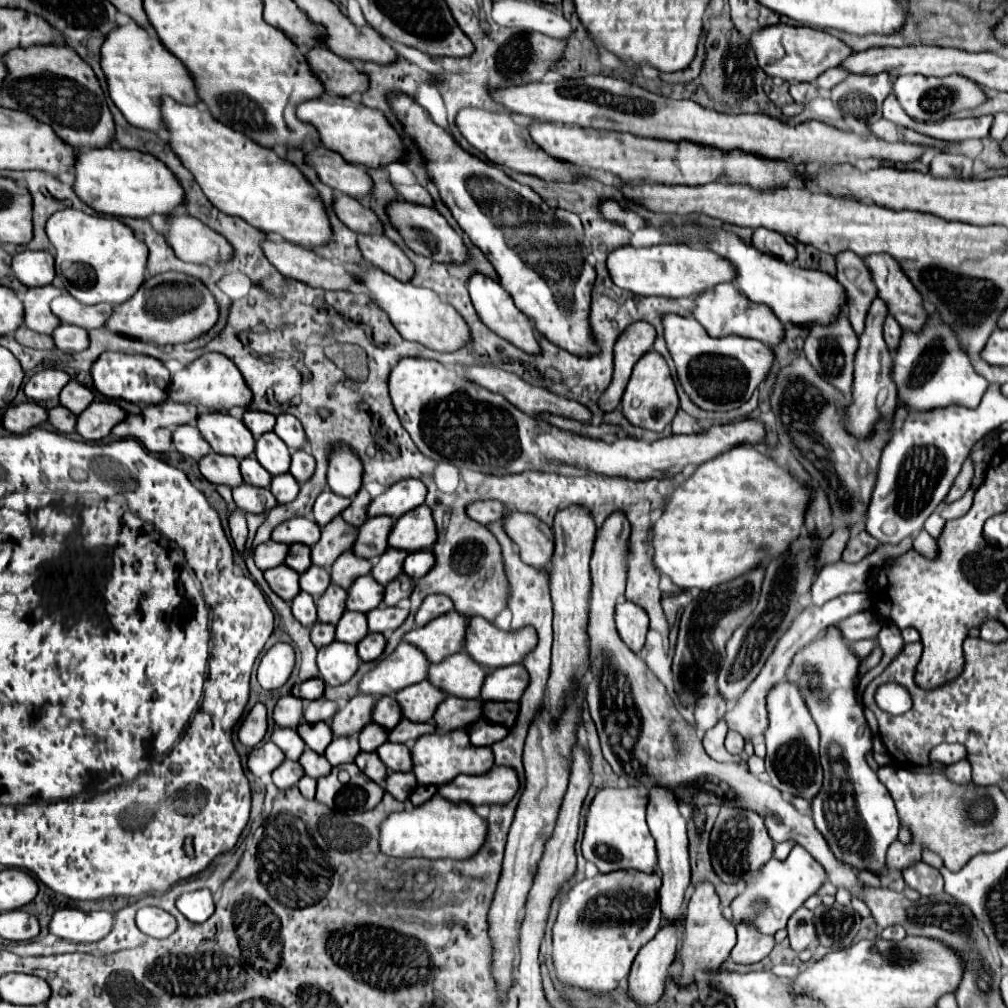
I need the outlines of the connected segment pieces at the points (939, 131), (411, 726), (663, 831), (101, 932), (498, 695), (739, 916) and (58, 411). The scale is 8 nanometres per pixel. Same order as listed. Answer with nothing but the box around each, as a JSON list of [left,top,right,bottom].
[[922,115,992,143],[388,719,434,743],[648,787,690,925],[48,909,114,943],[482,663,528,701],[731,845,826,935],[48,405,76,433]]

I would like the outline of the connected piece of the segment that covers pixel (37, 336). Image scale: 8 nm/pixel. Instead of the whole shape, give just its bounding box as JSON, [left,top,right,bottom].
[14,327,54,349]

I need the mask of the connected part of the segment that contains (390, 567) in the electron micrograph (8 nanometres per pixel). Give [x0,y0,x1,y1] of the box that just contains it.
[370,549,408,585]

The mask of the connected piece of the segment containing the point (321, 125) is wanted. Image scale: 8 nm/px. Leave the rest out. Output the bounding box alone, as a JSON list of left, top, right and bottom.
[296,93,404,167]

